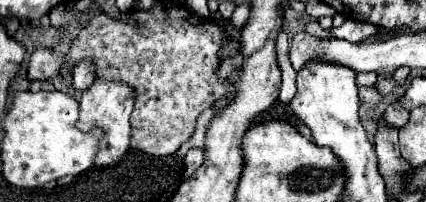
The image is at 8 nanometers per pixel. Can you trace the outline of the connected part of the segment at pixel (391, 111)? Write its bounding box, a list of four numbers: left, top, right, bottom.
[384,100,408,128]

